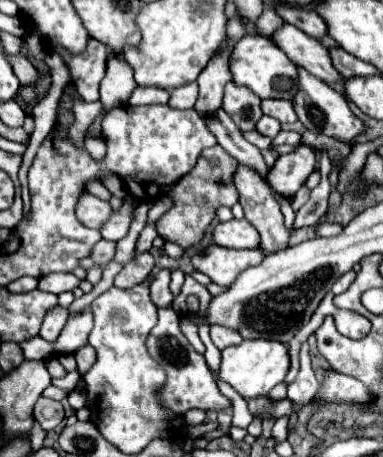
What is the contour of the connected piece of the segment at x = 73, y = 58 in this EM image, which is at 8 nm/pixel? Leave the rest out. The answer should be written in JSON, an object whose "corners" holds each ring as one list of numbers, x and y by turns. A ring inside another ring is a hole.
{"corners":[[90,38,88,46,82,50,82,54,70,54,62,46,54,46,52,50,56,54,60,54,62,60,64,60,64,64,68,66,72,82,74,82,78,94,86,102,96,102,98,100,100,80,106,74,108,48,102,42]]}

